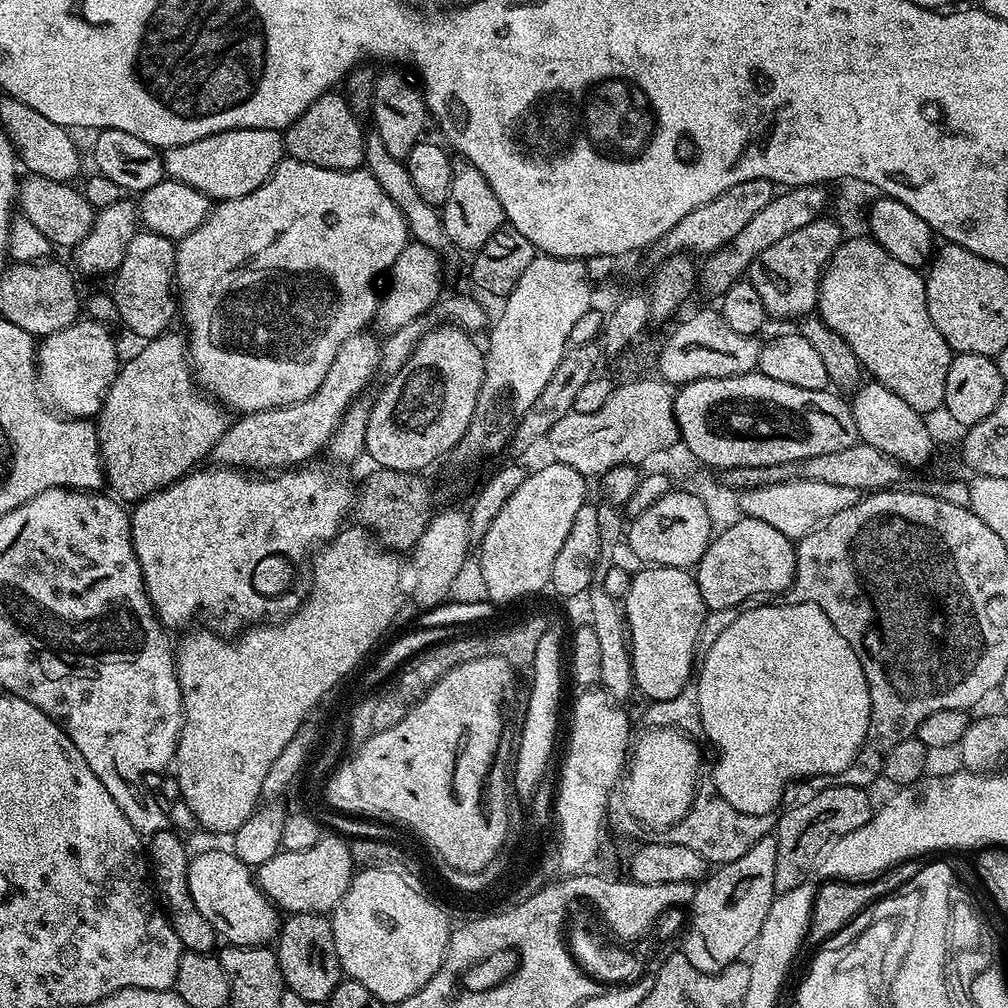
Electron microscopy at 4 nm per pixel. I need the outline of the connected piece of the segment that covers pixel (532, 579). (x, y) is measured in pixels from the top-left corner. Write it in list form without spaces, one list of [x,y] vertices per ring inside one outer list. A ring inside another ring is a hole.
[[[547,462],[537,472],[529,471],[524,481],[507,499],[478,547],[487,599],[520,600],[531,592],[549,587],[554,558],[562,541],[570,534],[574,514],[586,503],[589,481],[578,470],[565,464]]]

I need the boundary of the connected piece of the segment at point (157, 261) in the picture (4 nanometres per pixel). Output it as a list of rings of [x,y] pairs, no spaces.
[[[147,230],[137,231],[134,238],[130,238],[130,246],[126,249],[126,258],[122,258],[122,266],[118,266],[118,270],[111,277],[112,285],[110,285],[110,291],[112,294],[112,301],[114,306],[118,310],[120,315],[119,323],[121,325],[125,324],[130,331],[136,336],[141,336],[141,341],[147,342],[155,338],[155,336],[161,336],[163,332],[169,331],[173,327],[172,319],[177,319],[178,316],[178,300],[174,295],[174,277],[176,274],[176,244],[171,240],[167,240],[162,234],[154,234],[153,232]]]

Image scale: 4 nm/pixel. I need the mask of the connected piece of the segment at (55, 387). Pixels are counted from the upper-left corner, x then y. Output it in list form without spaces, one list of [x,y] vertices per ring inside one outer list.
[[[80,318],[75,324],[66,326],[66,330],[58,330],[39,341],[36,350],[36,370],[39,383],[46,396],[46,391],[48,391],[47,399],[49,401],[52,399],[51,403],[69,418],[95,418],[100,415],[100,408],[104,404],[106,394],[122,363],[122,356],[116,353],[116,340],[108,332],[111,332],[109,325],[100,324],[96,320]]]

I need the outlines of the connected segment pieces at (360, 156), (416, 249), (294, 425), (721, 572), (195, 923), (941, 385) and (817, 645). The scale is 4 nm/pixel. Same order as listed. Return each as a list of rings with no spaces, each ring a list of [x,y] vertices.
[[[339,91],[323,92],[314,103],[283,133],[284,150],[291,159],[310,162],[326,170],[354,170],[364,163],[365,129],[360,129],[357,113],[353,112]]]
[[[415,242],[408,245],[398,254],[387,273],[388,289],[382,292],[376,305],[375,323],[381,324],[384,330],[395,330],[406,326],[406,322],[427,317],[434,305],[441,299],[440,283],[444,280],[444,268],[439,251]]]
[[[367,331],[357,332],[342,342],[338,354],[334,354],[334,362],[330,362],[330,370],[326,370],[326,378],[322,378],[322,386],[302,403],[246,412],[233,419],[220,441],[212,447],[211,459],[216,459],[213,461],[220,466],[239,466],[260,474],[288,470],[311,461],[315,457],[312,455],[331,441],[344,411],[363,393],[360,391],[371,382],[372,375],[377,375],[381,341],[368,335]]]
[[[741,515],[725,532],[717,531],[712,543],[694,566],[696,585],[708,610],[740,608],[748,596],[764,598],[767,592],[783,594],[792,585],[796,569],[793,537],[774,530],[753,516]]]
[[[172,830],[156,832],[153,836],[147,837],[146,855],[150,865],[150,880],[154,885],[155,895],[172,924],[174,934],[178,934],[181,949],[211,953],[217,947],[218,937],[210,922],[206,922],[202,914],[198,914],[198,906],[194,906],[194,898],[190,898],[188,885],[190,852],[184,849],[184,844],[178,837],[180,836]]]
[[[871,235],[845,239],[836,247],[836,252],[828,259],[824,274],[820,278],[820,298],[818,315],[821,320],[842,336],[854,350],[861,369],[868,372],[875,383],[886,386],[921,414],[929,414],[944,403],[946,394],[946,370],[950,370],[953,351],[938,334],[934,322],[930,322],[930,310],[926,306],[926,286],[924,276],[917,269],[902,266],[898,258],[886,254]]]
[[[763,604],[754,608],[744,608],[740,617],[730,622],[730,626],[722,630],[722,634],[718,634],[714,646],[710,646],[708,653],[699,661],[698,675],[694,680],[698,694],[700,727],[703,735],[708,735],[709,742],[716,747],[716,765],[712,768],[711,783],[716,793],[726,798],[726,802],[730,802],[730,806],[734,806],[734,810],[742,814],[776,812],[781,807],[780,799],[784,796],[784,787],[791,780],[800,780],[803,776],[837,776],[838,773],[845,772],[860,753],[860,747],[864,744],[870,726],[870,690],[866,674],[862,670],[862,662],[858,662],[858,654],[854,654],[850,642],[846,642],[846,638],[838,634],[834,622],[830,622],[824,611],[813,604]]]

